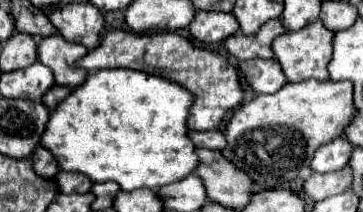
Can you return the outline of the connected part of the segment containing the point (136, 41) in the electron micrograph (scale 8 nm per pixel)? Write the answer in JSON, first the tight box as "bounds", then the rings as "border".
{"bounds":[77,30,243,130],"border":[[[111,30],[101,34],[101,44],[87,52],[77,66],[85,68],[87,72],[101,70],[101,68],[131,68],[141,70],[153,76],[161,76],[165,80],[177,82],[193,96],[193,106],[189,108],[187,128],[189,130],[213,130],[221,124],[221,120],[241,102],[243,90],[239,84],[237,68],[231,66],[223,56],[197,48],[189,40],[161,32],[161,34],[131,34],[127,30]]]}

